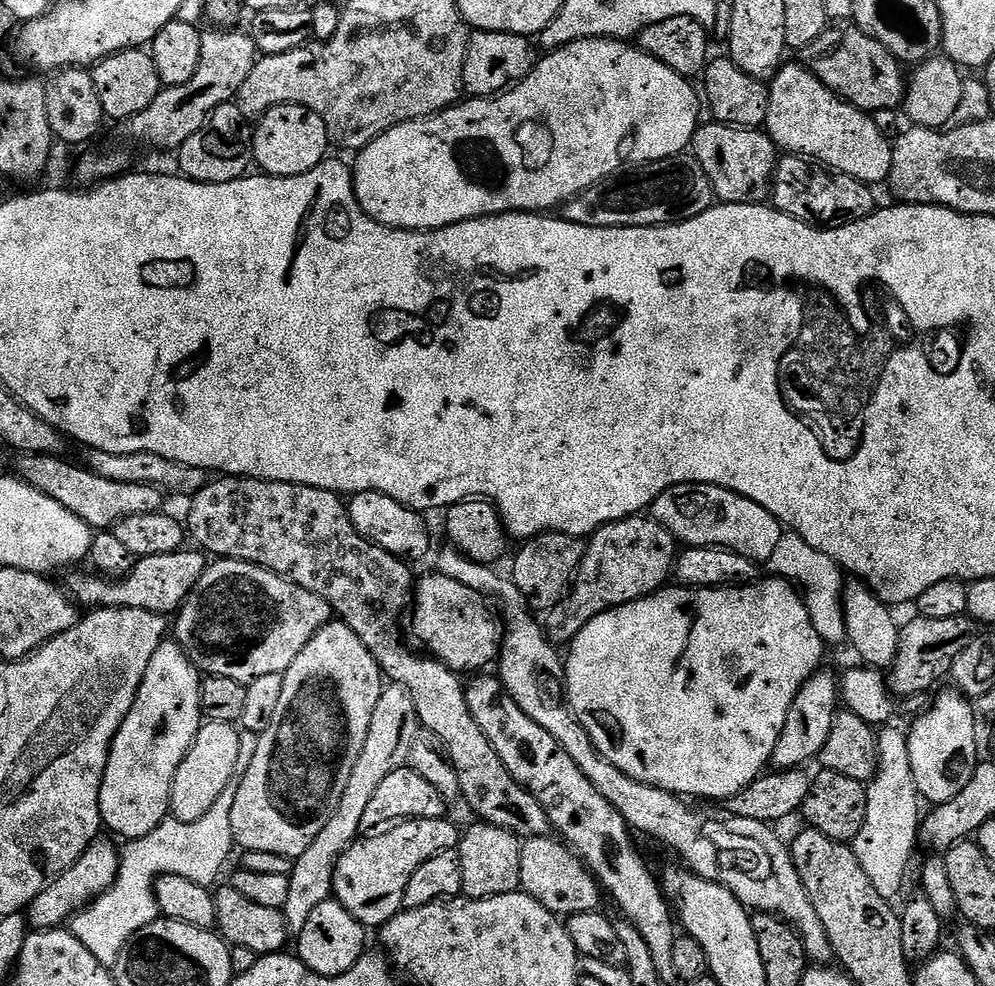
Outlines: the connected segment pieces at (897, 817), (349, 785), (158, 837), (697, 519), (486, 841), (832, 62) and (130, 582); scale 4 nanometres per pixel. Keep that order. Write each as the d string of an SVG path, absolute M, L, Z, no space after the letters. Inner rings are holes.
M885 727L879 733L878 767L875 776L867 785L866 822L850 844L858 862L862 862L862 870L866 870L866 878L870 878L874 890L878 890L878 894L886 898L893 898L892 896L898 895L904 888L904 875L908 872L912 851L918 848L922 819L922 797L916 788L910 766L908 738L903 731L900 733L892 727Z
M389 683L381 687L378 706L374 706L374 718L370 718L370 730L366 734L366 742L362 742L362 750L350 770L350 778L346 782L346 790L342 790L338 806L326 822L326 826L318 833L318 838L306 846L306 854L295 857L292 874L288 877L290 894L286 898L283 914L288 923L289 933L298 938L314 914L314 909L322 906L332 896L332 879L336 863L342 853L351 844L356 843L361 835L362 814L366 814L366 805L374 798L374 790L378 785L394 774L394 770L405 767L408 763L410 748L417 735L422 731L420 719L414 710L414 702L410 694L401 684Z
M241 731L238 738L238 763L234 766L234 774L222 790L222 795L198 822L179 824L177 820L166 819L150 834L137 840L129 840L123 845L120 853L120 869L116 880L101 896L91 904L80 909L70 921L70 931L98 958L100 964L115 965L118 954L126 946L126 942L138 930L150 926L153 917L140 916L156 903L156 877L166 874L179 874L181 878L190 878L190 882L212 886L220 876L228 855L234 849L232 827L230 826L230 810L234 810L234 794L238 794L240 780L250 770L250 762L258 751L259 735L255 732Z
M675 484L670 490L658 494L652 503L650 516L666 526L666 530L670 530L672 537L681 545L689 548L725 548L757 562L767 562L770 554L774 554L774 546L778 546L785 533L780 521L770 514L770 510L758 506L758 502L750 502L750 498L742 498L742 494L734 494L713 484Z
M475 822L463 829L458 845L462 862L462 893L469 900L485 900L502 894L521 891L521 837L493 824Z
M830 26L802 49L802 63L835 96L869 114L899 109L904 103L906 72L886 46L855 26ZM901 68L901 69L900 69Z
M181 550L174 554L154 554L137 559L130 574L119 578L109 578L99 574L73 571L66 583L67 591L73 601L85 609L97 608L133 608L134 610L150 610L162 617L180 611L184 599L194 590L198 578L202 578L206 567L206 556L203 551L188 552Z

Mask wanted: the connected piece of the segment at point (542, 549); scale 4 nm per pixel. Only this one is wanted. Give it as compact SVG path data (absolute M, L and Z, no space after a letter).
M544 532L519 545L520 553L512 564L510 578L528 599L529 608L547 610L564 599L577 570L580 569L585 547L585 541L581 537L561 532Z

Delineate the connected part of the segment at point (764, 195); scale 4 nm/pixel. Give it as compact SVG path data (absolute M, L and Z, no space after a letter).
M704 122L697 127L690 148L702 170L706 170L713 197L719 203L763 204L769 199L772 175L778 163L778 149L767 131Z

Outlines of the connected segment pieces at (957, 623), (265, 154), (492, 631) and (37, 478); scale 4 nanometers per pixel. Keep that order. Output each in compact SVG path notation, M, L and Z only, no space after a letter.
M919 614L913 617L900 629L898 654L886 672L888 688L896 698L923 697L924 692L930 691L943 676L945 679L951 673L954 658L958 658L958 654L962 654L978 635L976 621L967 614L958 618L926 618Z
M279 104L255 121L252 134L251 159L257 169L269 176L297 176L314 170L329 155L330 141L326 122L314 110L297 104Z
M429 572L429 576L415 581L414 607L410 612L412 632L421 644L419 647L458 674L476 674L487 669L484 667L499 657L500 643L504 640L497 613L494 608L492 613L491 606L484 601L485 593L470 590L470 586L462 586L462 582L454 582L454 578L446 578L441 572Z
M25 452L15 458L14 472L19 479L46 494L46 498L54 498L58 506L66 506L66 510L72 511L93 530L110 530L118 522L122 522L122 518L158 512L165 507L165 493L155 484L135 484L102 478L87 466L79 468L78 465L63 460L65 457L60 454Z

